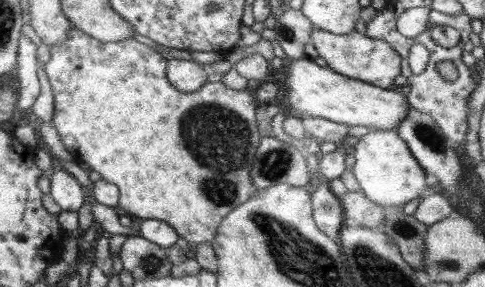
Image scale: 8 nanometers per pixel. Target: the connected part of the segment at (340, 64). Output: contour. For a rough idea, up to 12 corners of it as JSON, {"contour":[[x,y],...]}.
{"contour":[[314,27],[310,42],[341,75],[388,88],[401,56],[355,29]]}

